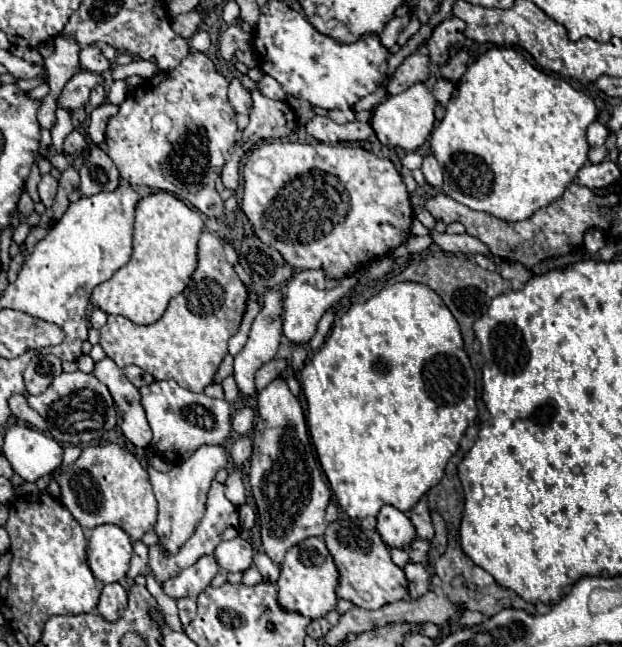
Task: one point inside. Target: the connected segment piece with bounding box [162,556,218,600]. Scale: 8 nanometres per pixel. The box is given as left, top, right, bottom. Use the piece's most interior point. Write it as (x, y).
(189, 583)

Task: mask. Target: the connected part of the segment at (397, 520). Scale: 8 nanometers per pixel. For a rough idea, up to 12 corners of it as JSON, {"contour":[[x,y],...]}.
{"contour":[[382,506],[376,530],[390,548],[416,538],[408,516]]}

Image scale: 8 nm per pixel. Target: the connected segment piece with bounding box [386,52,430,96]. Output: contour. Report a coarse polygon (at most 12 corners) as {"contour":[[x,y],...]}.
{"contour":[[414,52],[394,72],[388,96],[430,74],[428,56]]}

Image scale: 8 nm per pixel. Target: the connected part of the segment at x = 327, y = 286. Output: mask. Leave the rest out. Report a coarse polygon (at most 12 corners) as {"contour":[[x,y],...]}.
{"contour":[[302,270],[286,282],[282,334],[308,344],[322,314],[358,282]]}

